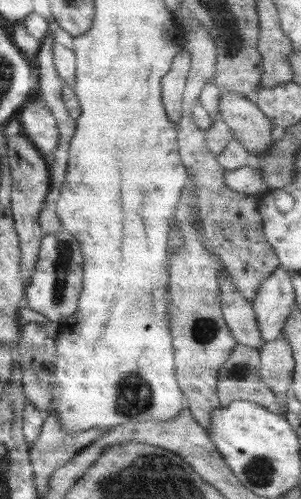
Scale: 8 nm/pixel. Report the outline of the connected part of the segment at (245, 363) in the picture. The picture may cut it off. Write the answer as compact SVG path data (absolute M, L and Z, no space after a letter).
M243 344L233 348L219 371L216 394L223 407L240 400L257 403L269 412L284 411L284 405L261 379L260 350Z

